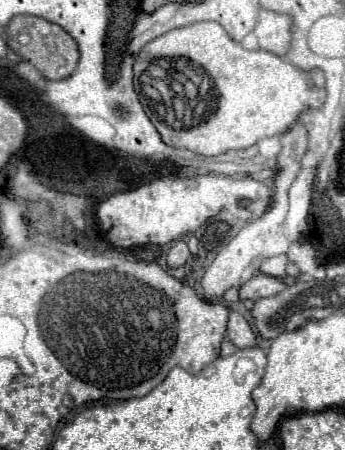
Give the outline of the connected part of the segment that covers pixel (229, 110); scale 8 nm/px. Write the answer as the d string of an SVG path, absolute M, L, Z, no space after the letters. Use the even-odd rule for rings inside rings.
M197 22L175 28L145 44L133 64L137 94L141 94L139 76L153 58L187 58L193 64L205 68L209 78L215 82L217 102L213 100L211 104L205 104L205 108L199 108L199 126L175 130L159 120L151 108L147 110L165 144L173 148L187 148L201 156L219 156L227 150L249 148L261 138L283 134L303 114L303 110L309 106L317 108L325 100L323 74L319 70L307 74L271 52L245 50L241 44L233 42L217 22ZM309 78L313 82L311 86Z

